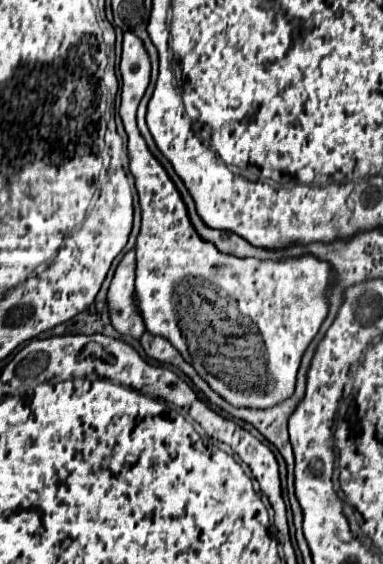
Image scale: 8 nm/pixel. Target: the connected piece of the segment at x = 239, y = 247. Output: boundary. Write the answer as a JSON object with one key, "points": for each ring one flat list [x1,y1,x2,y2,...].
{"points":[[184,191,182,195,184,203,186,203,186,209,190,213,190,223,194,225,198,237,202,237,204,241,210,241,212,245,216,245,216,249,220,253,234,253,236,257,254,257,254,259,260,259,260,255,266,255,262,249,256,249,252,247,248,241,244,241,242,237,230,233,230,231,216,231,216,229,210,229,202,223,202,219,196,215,196,209,194,209,194,201,192,197,188,197,188,191]]}

